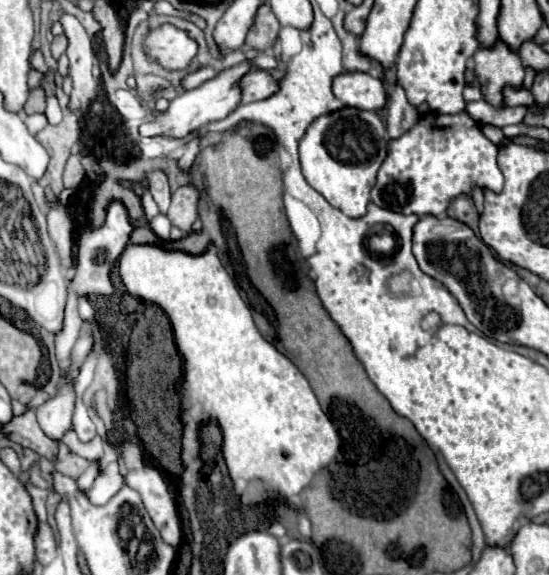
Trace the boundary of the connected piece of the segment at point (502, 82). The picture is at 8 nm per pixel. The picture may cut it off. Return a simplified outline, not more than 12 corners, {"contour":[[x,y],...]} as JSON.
{"contour":[[499,40],[473,54],[483,98],[505,108],[503,90],[523,86],[519,54]]}

